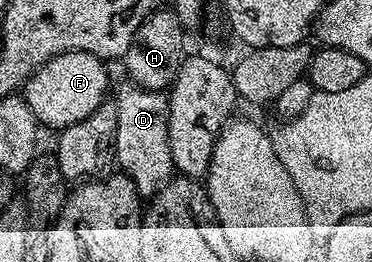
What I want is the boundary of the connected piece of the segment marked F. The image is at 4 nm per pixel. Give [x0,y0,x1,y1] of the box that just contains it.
[22,51,108,129]

